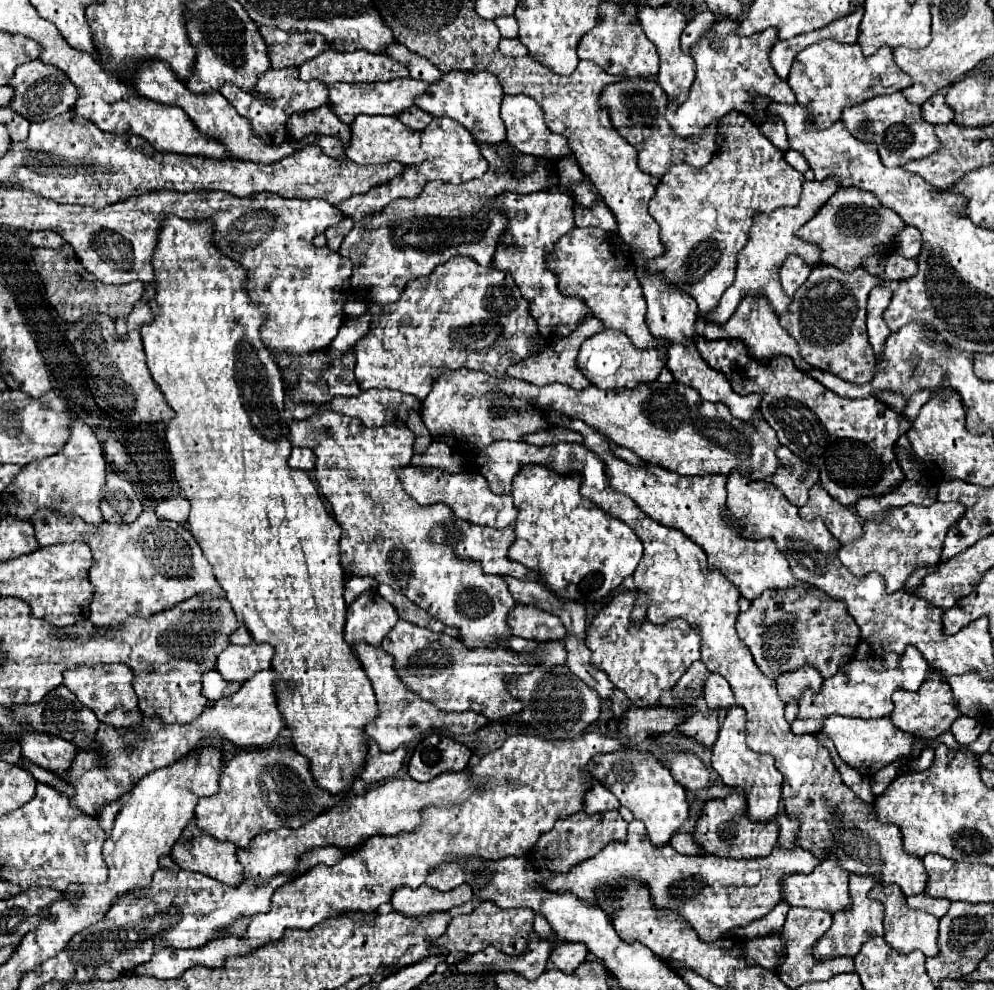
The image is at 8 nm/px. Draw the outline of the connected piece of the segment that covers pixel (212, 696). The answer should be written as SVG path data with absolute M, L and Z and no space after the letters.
M216 670L206 672L206 674L202 676L202 694L204 694L208 700L220 700L220 698L224 698L224 696L230 696L230 694L234 694L240 686L242 686L242 682L228 682L228 680L224 680Z

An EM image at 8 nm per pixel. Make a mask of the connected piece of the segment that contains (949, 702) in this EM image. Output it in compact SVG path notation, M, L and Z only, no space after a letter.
M928 678L916 694L906 690L896 690L892 700L894 700L894 710L890 714L890 720L894 722L894 726L902 732L910 732L926 740L936 740L940 734L950 730L956 718L962 716L958 706L954 706L954 696L948 682L942 678Z

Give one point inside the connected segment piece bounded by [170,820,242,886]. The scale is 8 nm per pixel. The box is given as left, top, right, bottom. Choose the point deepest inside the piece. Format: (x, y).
(195, 851)

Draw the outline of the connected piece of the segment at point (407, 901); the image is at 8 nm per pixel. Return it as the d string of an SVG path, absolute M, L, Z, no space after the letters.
M422 884L420 888L400 886L398 890L394 890L394 898L390 900L390 904L392 904L394 912L408 914L410 918L420 918L424 914L452 910L454 906L460 906L460 904L472 900L472 896L474 896L474 892L468 884L462 884L450 892L430 890L426 884Z

